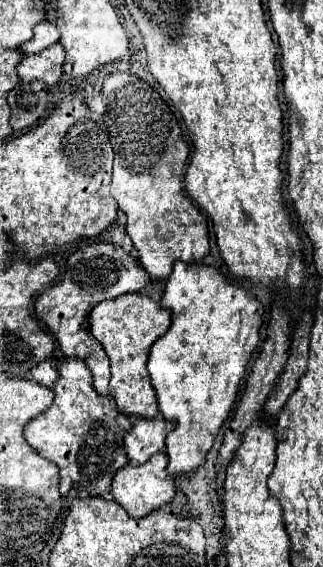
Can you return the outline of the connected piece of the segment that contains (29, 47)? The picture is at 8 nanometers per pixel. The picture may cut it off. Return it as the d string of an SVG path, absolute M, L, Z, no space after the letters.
M44 20L40 22L36 28L34 28L34 40L30 42L24 42L18 50L24 54L24 56L32 56L36 52L42 52L44 48L48 48L50 44L56 44L60 40L60 32L54 30L54 26Z

